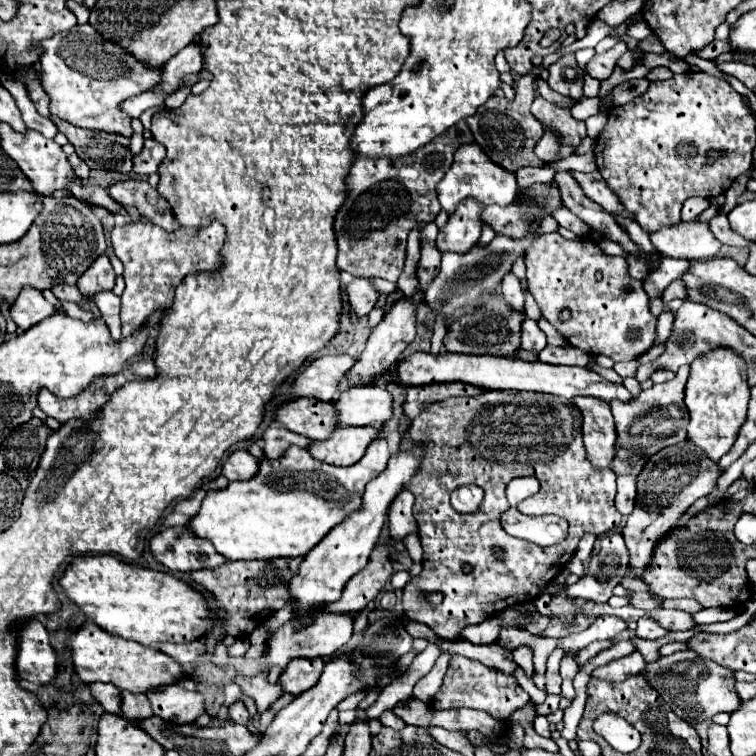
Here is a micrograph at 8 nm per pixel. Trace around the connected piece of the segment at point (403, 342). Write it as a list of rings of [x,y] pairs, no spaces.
[[[417,288],[417,294],[407,298],[403,296],[401,300],[395,300],[389,308],[389,312],[385,312],[383,320],[373,328],[365,350],[361,352],[359,360],[355,362],[355,366],[349,370],[349,374],[355,374],[355,378],[359,374],[363,374],[363,378],[375,378],[375,374],[383,374],[383,370],[387,370],[387,366],[393,366],[399,358],[399,354],[413,342],[415,338],[415,328],[417,328],[417,320],[415,320],[415,312],[417,308],[423,304],[423,292]]]

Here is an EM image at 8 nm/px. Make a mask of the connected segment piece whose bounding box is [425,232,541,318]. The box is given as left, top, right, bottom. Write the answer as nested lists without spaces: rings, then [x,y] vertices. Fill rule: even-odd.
[[[529,232],[525,238],[507,238],[497,234],[489,246],[475,244],[465,254],[441,252],[441,266],[425,290],[425,304],[433,316],[443,314],[445,318],[455,316],[457,310],[465,308],[469,302],[477,302],[483,294],[495,294],[503,282],[503,276],[511,272],[511,264],[517,258],[523,258],[527,248],[539,238],[539,232]]]

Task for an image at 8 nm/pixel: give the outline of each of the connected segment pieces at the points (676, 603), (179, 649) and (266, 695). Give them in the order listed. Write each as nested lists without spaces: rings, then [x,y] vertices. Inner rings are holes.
[[[663,600],[661,602],[663,608],[677,608],[677,610],[685,610],[685,612],[697,612],[701,606],[695,600]]]
[[[193,640],[189,644],[165,644],[163,652],[187,668],[199,654],[205,652],[205,646],[203,646],[203,642]]]
[[[261,674],[255,678],[241,678],[237,684],[241,686],[241,690],[247,696],[251,696],[255,700],[259,712],[265,712],[281,696],[279,684],[269,684],[267,674]]]

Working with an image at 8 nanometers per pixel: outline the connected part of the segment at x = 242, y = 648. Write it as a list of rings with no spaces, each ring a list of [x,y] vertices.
[[[240,637],[228,648],[228,654],[231,656],[243,656],[249,650],[250,646],[248,637]]]

